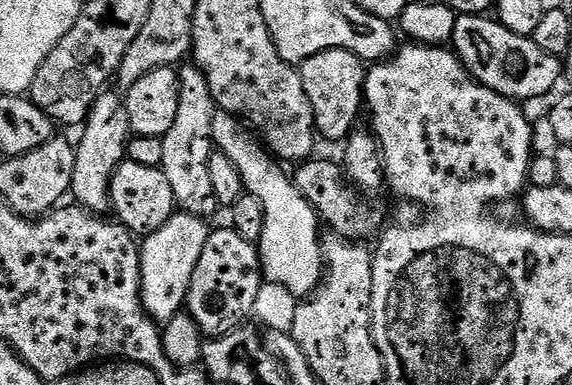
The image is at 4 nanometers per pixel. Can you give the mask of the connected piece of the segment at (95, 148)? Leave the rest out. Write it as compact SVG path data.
M111 91L102 92L91 107L85 127L82 129L83 137L77 140L75 149L70 195L75 196L74 203L78 207L96 214L106 213L111 208L111 179L119 165L123 163L127 154L127 141L133 135L124 97L118 91L115 91L116 93Z

